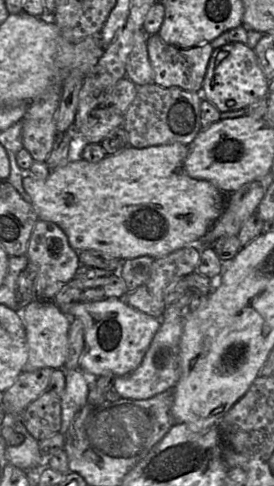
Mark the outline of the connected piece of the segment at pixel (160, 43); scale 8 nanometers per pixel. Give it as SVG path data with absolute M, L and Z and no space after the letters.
M156 33L147 36L146 44L154 83L201 93L208 62L214 51L210 43L178 48L164 42Z

